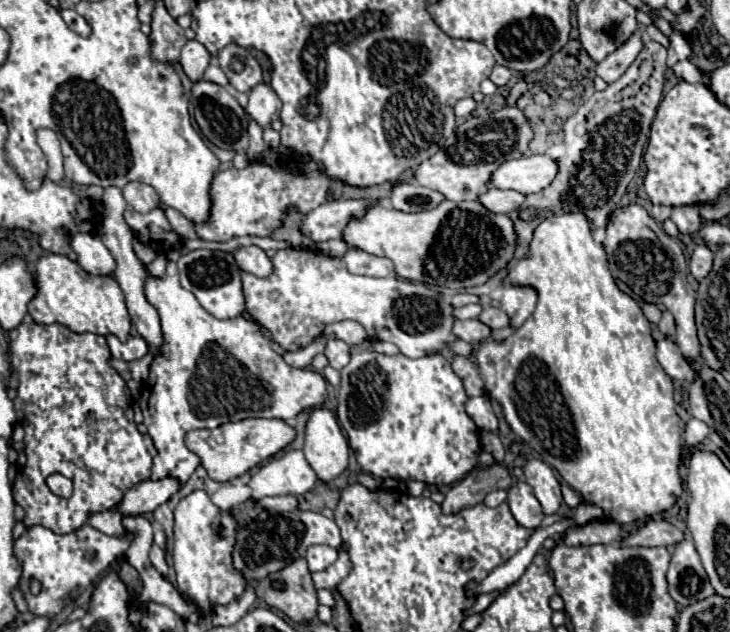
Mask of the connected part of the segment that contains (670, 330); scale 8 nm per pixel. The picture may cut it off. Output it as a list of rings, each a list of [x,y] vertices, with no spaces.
[[[665,310],[661,322],[657,324],[657,328],[659,328],[659,332],[661,332],[665,338],[673,338],[673,336],[675,336],[675,318],[673,318],[673,314]]]

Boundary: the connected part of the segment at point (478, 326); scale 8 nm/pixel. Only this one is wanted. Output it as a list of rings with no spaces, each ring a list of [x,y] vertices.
[[[455,320],[451,332],[469,344],[477,344],[483,338],[487,338],[491,330],[487,326],[483,326],[479,320]]]

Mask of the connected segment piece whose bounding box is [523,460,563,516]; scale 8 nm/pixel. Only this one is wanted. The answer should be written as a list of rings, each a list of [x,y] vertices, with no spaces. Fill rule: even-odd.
[[[529,460],[523,470],[525,470],[525,482],[533,488],[537,500],[541,502],[543,514],[545,516],[557,514],[561,508],[563,496],[553,470],[541,460]]]

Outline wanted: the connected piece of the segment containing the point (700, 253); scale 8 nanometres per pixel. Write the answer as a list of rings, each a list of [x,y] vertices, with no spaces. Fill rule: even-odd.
[[[705,244],[695,246],[695,250],[693,250],[693,254],[691,254],[691,260],[689,260],[689,270],[691,270],[691,274],[693,274],[697,280],[703,280],[703,278],[709,274],[711,264],[713,264],[713,252],[711,252]]]

